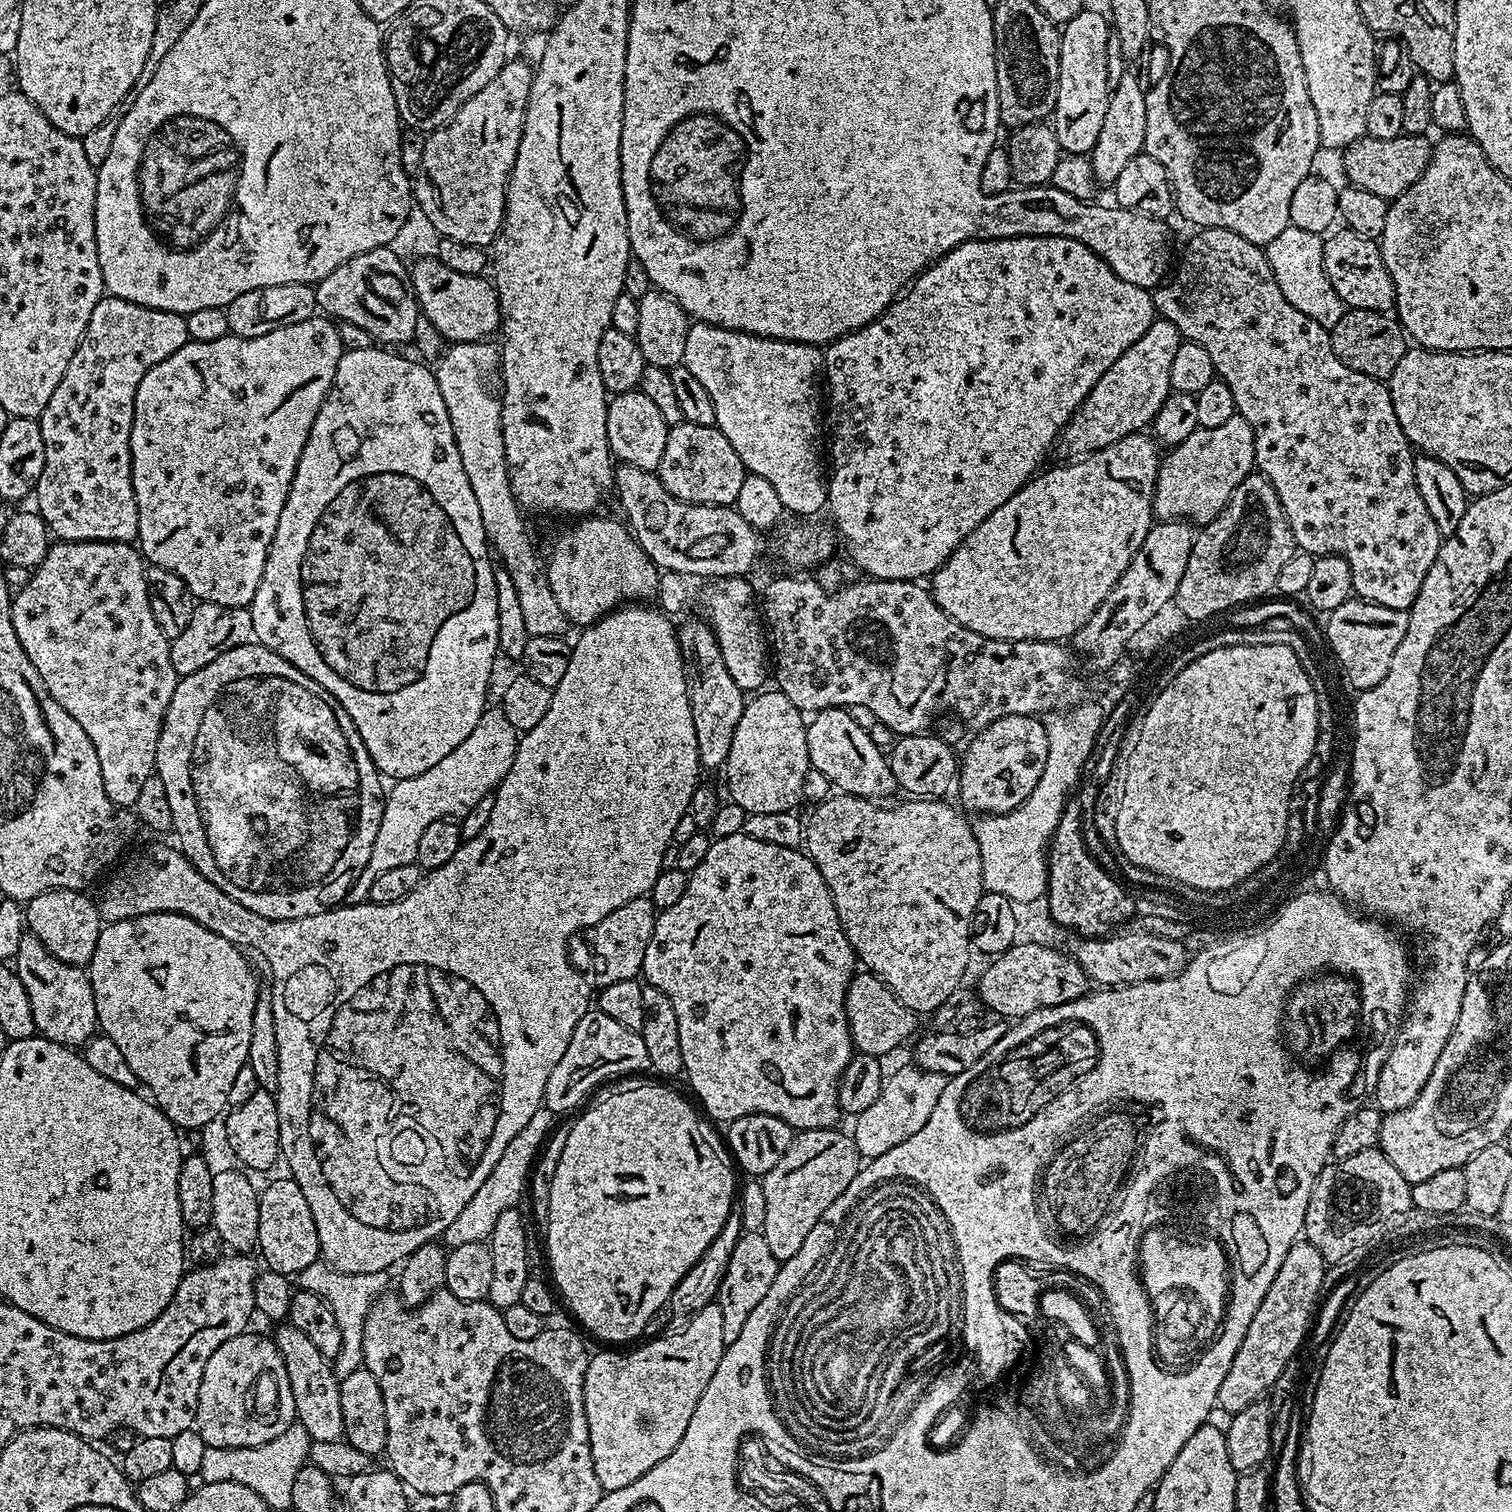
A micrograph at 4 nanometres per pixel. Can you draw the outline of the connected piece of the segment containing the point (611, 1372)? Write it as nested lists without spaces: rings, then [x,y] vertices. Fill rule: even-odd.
[[[713,1302],[705,1306],[700,1312],[689,1319],[688,1325],[681,1332],[663,1334],[657,1340],[636,1348],[627,1356],[624,1350],[612,1350],[616,1352],[593,1351],[588,1358],[586,1366],[586,1378],[584,1379],[584,1409],[586,1410],[586,1426],[590,1430],[590,1454],[594,1462],[594,1474],[598,1474],[598,1482],[604,1492],[622,1490],[622,1486],[630,1486],[630,1482],[638,1482],[650,1471],[651,1468],[659,1468],[662,1458],[666,1458],[682,1443],[686,1430],[692,1427],[692,1416],[700,1407],[702,1390],[706,1390],[710,1378],[714,1378],[714,1370],[718,1370],[718,1362],[722,1362],[722,1354],[725,1350],[725,1342],[722,1338],[722,1310],[719,1303]]]

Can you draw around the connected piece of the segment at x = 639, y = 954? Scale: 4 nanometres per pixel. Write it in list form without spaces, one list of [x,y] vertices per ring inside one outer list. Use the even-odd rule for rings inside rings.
[[[648,896],[630,898],[626,906],[618,906],[618,910],[606,914],[606,918],[602,918],[602,922],[596,924],[590,976],[597,989],[611,986],[613,982],[637,979],[643,973],[646,946],[650,946],[650,934],[654,934],[658,915],[658,908],[655,908],[650,901]]]

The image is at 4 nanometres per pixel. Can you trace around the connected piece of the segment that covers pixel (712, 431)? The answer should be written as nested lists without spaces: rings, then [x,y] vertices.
[[[687,422],[674,424],[669,427],[666,438],[666,450],[662,450],[662,462],[658,469],[662,486],[674,494],[683,504],[727,504],[735,505],[738,498],[738,489],[742,486],[746,469],[742,458],[730,446],[726,434],[722,434],[715,426],[692,425]]]

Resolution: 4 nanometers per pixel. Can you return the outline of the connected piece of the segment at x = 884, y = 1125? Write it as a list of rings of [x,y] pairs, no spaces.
[[[910,1065],[896,1071],[885,1081],[884,1088],[879,1092],[869,1109],[853,1119],[850,1135],[855,1148],[863,1159],[880,1157],[907,1137],[916,1134],[929,1121],[930,1113],[938,1104],[942,1091],[947,1086],[949,1077],[937,1072],[922,1071]]]

